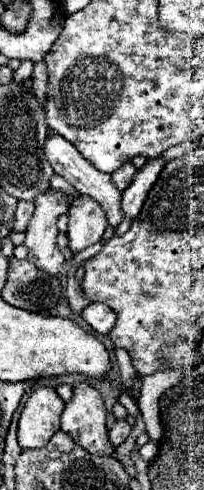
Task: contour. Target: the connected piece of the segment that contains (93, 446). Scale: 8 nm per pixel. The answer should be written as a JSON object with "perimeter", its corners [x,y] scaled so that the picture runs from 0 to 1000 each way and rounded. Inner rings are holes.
{"perimeter":[[[436,784],[358,792],[348,820],[319,824],[299,849],[299,878],[338,886],[368,906],[397,906],[436,927],[554,931],[564,914],[525,890],[525,841],[495,804]]]}

